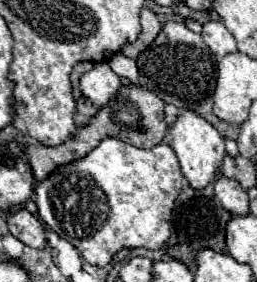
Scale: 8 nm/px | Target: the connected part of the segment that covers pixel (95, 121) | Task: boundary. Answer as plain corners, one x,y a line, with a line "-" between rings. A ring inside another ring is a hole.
123,81
119,91
115,93
115,97
111,97
111,101
105,107
101,107
97,111
97,115
93,115
91,121
85,127
81,127
69,141
65,141
63,145
57,145
57,147
47,147
41,143
31,143
27,147
27,159
33,167
33,173
37,175
37,179
45,179
57,165
65,165
65,163
85,157
91,149
95,149
99,145
99,141
103,137
115,137
115,139
131,143
139,149
151,149
151,147
159,145
163,141
163,135
167,133
163,107
165,107
165,103
149,89

